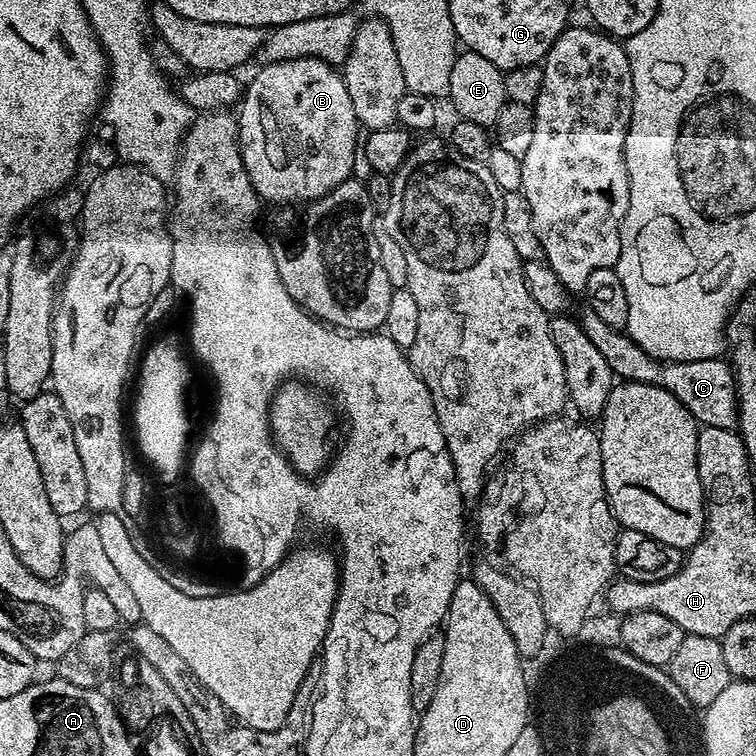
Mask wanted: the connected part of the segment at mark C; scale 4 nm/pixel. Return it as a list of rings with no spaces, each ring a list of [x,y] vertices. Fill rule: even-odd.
[[[585,307],[583,313],[578,316],[582,330],[586,331],[586,336],[602,353],[602,358],[606,359],[615,377],[623,381],[638,381],[643,384],[656,385],[659,388],[666,389],[668,393],[674,393],[675,397],[691,412],[691,416],[696,422],[705,428],[715,426],[719,429],[734,430],[734,398],[732,398],[732,384],[730,384],[730,374],[726,366],[706,362],[706,364],[697,364],[695,361],[676,362],[654,359],[646,354],[644,350],[633,342],[623,331],[606,325],[602,318],[594,314],[592,308]]]

